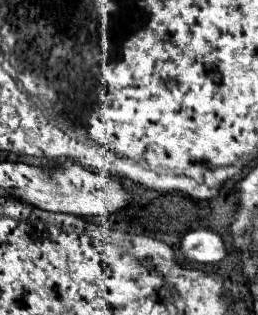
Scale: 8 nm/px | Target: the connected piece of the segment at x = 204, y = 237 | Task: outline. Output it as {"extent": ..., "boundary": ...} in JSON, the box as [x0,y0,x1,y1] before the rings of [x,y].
{"extent":[179,228,227,264],"boundary":[[[205,228],[187,232],[179,240],[179,250],[181,250],[183,258],[187,258],[189,262],[199,262],[199,264],[219,262],[227,254],[221,236],[213,230],[205,230]]]}

